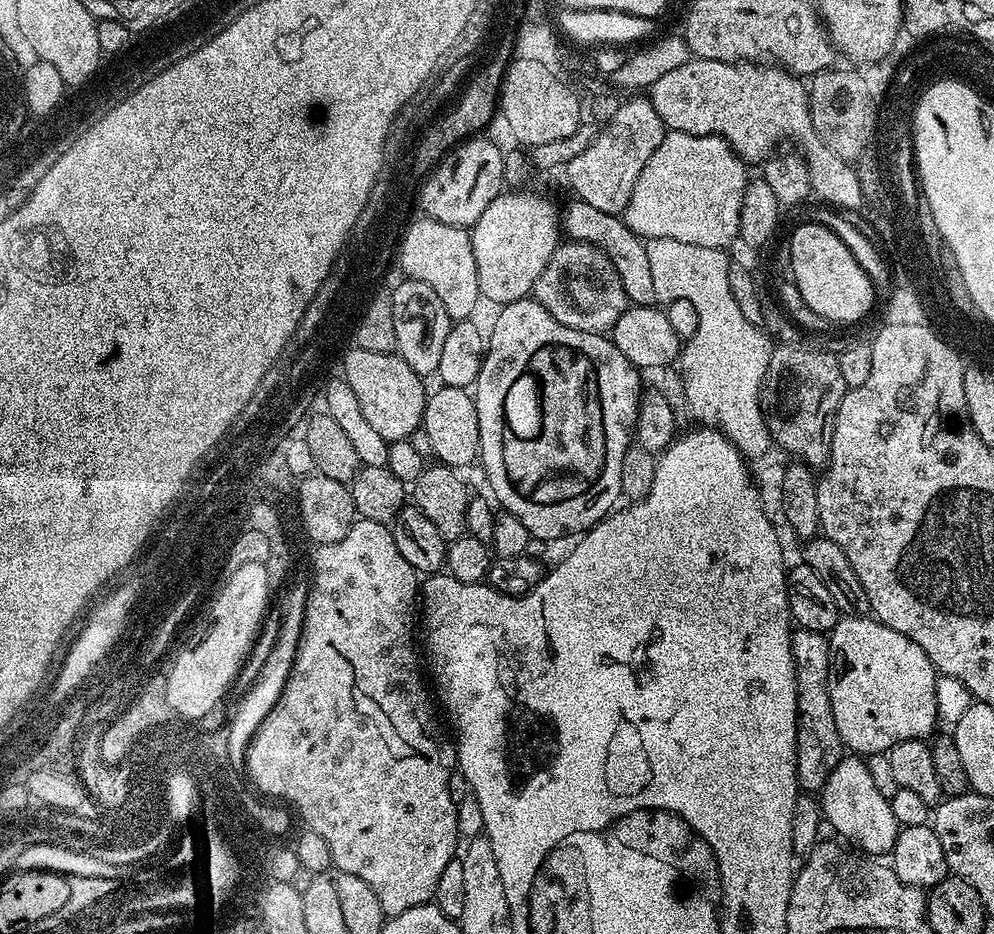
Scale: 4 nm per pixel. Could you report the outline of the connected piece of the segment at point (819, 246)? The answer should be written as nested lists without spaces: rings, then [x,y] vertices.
[[[796,224],[792,241],[786,245],[790,275],[804,305],[813,317],[833,320],[836,324],[852,324],[874,308],[874,293],[870,278],[842,242],[842,238],[823,225]]]

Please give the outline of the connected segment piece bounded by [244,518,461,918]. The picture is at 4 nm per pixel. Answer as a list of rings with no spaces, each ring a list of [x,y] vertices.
[[[359,518],[350,526],[346,538],[319,545],[311,553],[311,558],[308,600],[305,602],[304,625],[300,641],[297,642],[296,657],[293,658],[292,669],[285,680],[281,696],[262,719],[247,744],[244,760],[246,776],[253,785],[256,783],[261,788],[259,791],[265,797],[282,800],[294,809],[296,816],[300,815],[308,823],[305,825],[311,831],[322,834],[322,838],[326,838],[326,846],[330,846],[332,868],[354,874],[354,878],[362,878],[362,882],[366,882],[366,886],[374,890],[385,917],[391,918],[414,906],[427,904],[435,897],[438,877],[441,876],[442,869],[457,855],[456,840],[461,839],[456,817],[457,804],[450,800],[447,790],[447,783],[458,764],[456,750],[453,741],[444,737],[435,714],[430,712],[428,694],[423,689],[420,668],[412,646],[412,619],[415,616],[417,619],[418,616],[418,573],[410,566],[410,562],[406,562],[406,558],[402,558],[402,554],[398,554],[398,546],[394,546],[392,529],[388,524]]]

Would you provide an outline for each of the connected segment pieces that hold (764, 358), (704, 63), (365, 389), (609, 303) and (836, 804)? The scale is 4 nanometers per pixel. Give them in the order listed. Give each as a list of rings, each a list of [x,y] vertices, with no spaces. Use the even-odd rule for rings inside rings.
[[[674,238],[649,239],[646,245],[657,301],[686,298],[698,310],[698,330],[683,341],[678,357],[684,396],[693,418],[701,425],[719,428],[741,456],[766,455],[774,441],[764,419],[760,391],[774,340],[763,332],[761,325],[750,323],[738,310],[730,290],[729,253],[723,248],[694,246]]]
[[[689,58],[682,66],[677,66],[675,70],[669,70],[663,78],[658,78],[658,82],[654,82],[652,87],[647,89],[646,98],[654,106],[654,110],[658,110],[658,118],[662,118],[662,122],[667,131],[698,136],[720,136],[729,144],[733,151],[736,152],[736,155],[749,165],[756,163],[759,165],[761,162],[767,161],[769,157],[775,153],[772,151],[774,151],[787,136],[800,136],[804,131],[807,133],[812,127],[812,115],[808,109],[808,89],[805,81],[801,79],[801,77],[789,72],[787,68],[783,66],[773,66],[768,62],[741,62],[731,64],[730,62],[718,62],[717,60]]]
[[[352,346],[344,356],[342,379],[354,390],[370,427],[386,441],[407,440],[424,423],[425,381],[398,354],[371,352]]]
[[[578,240],[560,242],[539,275],[531,295],[562,326],[583,332],[611,333],[614,322],[630,307],[618,270],[604,250]]]
[[[845,755],[834,766],[834,770],[827,782],[824,783],[818,799],[823,819],[830,822],[832,831],[837,837],[845,836],[845,838],[840,838],[847,841],[849,845],[857,844],[857,846],[852,846],[872,858],[883,857],[883,852],[884,855],[891,853],[901,827],[894,818],[891,799],[883,796],[878,791],[878,786],[874,786],[874,778],[870,778],[868,765],[859,755]]]

